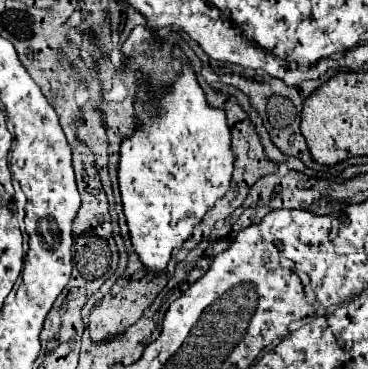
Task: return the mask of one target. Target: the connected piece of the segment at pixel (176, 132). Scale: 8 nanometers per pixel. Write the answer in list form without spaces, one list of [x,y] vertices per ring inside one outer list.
[[[175,48],[173,54],[183,58],[183,72],[159,100],[161,110],[157,116],[151,116],[153,102],[145,86],[139,88],[137,106],[141,130],[133,138],[123,140],[119,162],[119,190],[131,242],[139,260],[153,272],[165,270],[171,250],[181,246],[205,212],[223,198],[235,160],[225,112],[207,104],[205,92],[197,84],[195,72],[183,52]]]

